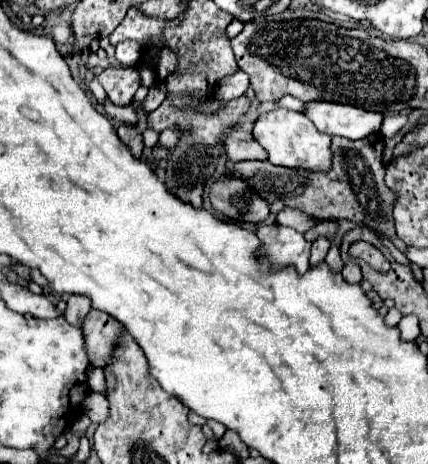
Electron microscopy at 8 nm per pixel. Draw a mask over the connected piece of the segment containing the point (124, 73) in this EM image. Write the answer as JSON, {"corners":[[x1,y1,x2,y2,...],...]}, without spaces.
{"corners":[[106,68,98,80,108,98,118,106,130,104,134,92,140,88,140,72,136,68]]}

